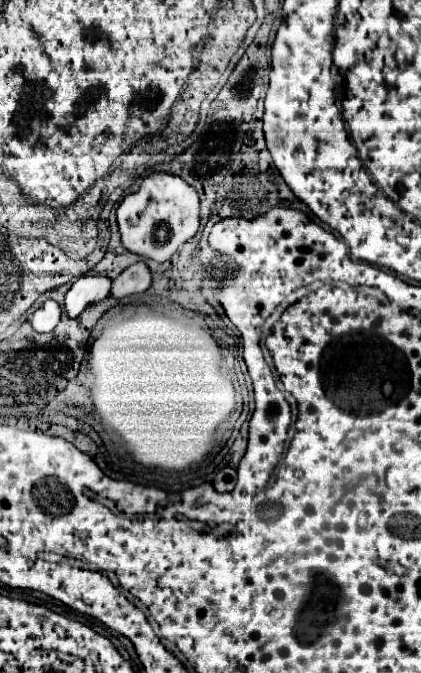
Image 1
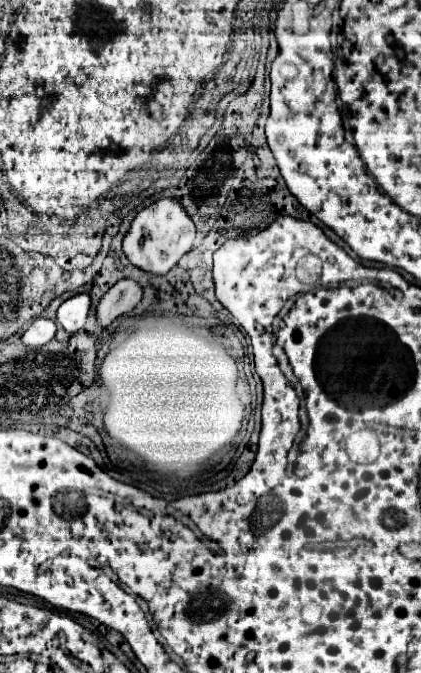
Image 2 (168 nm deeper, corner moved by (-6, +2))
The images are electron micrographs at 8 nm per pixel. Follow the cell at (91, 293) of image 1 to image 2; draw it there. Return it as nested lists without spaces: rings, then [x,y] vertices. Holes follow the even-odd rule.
[[[75,295],[67,301],[63,301],[57,309],[55,321],[67,331],[67,333],[77,333],[87,319],[91,307],[91,297],[89,295]]]

